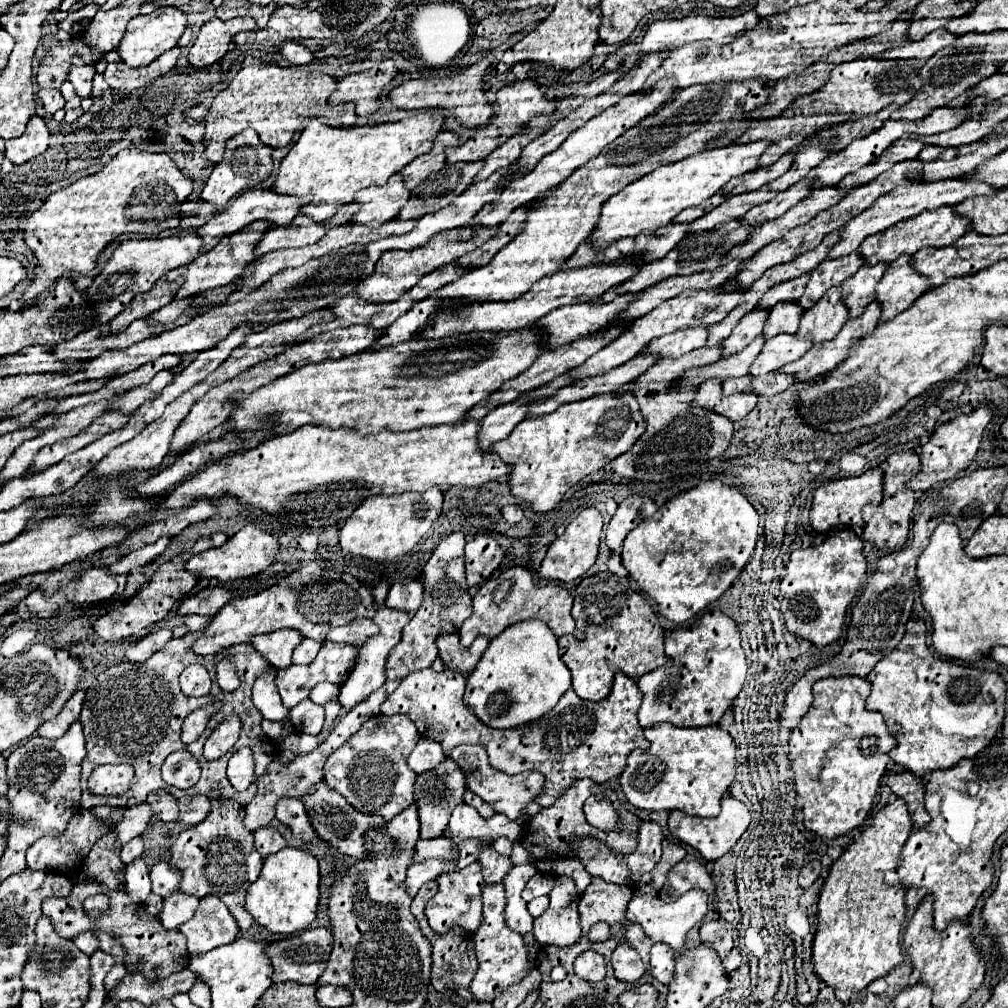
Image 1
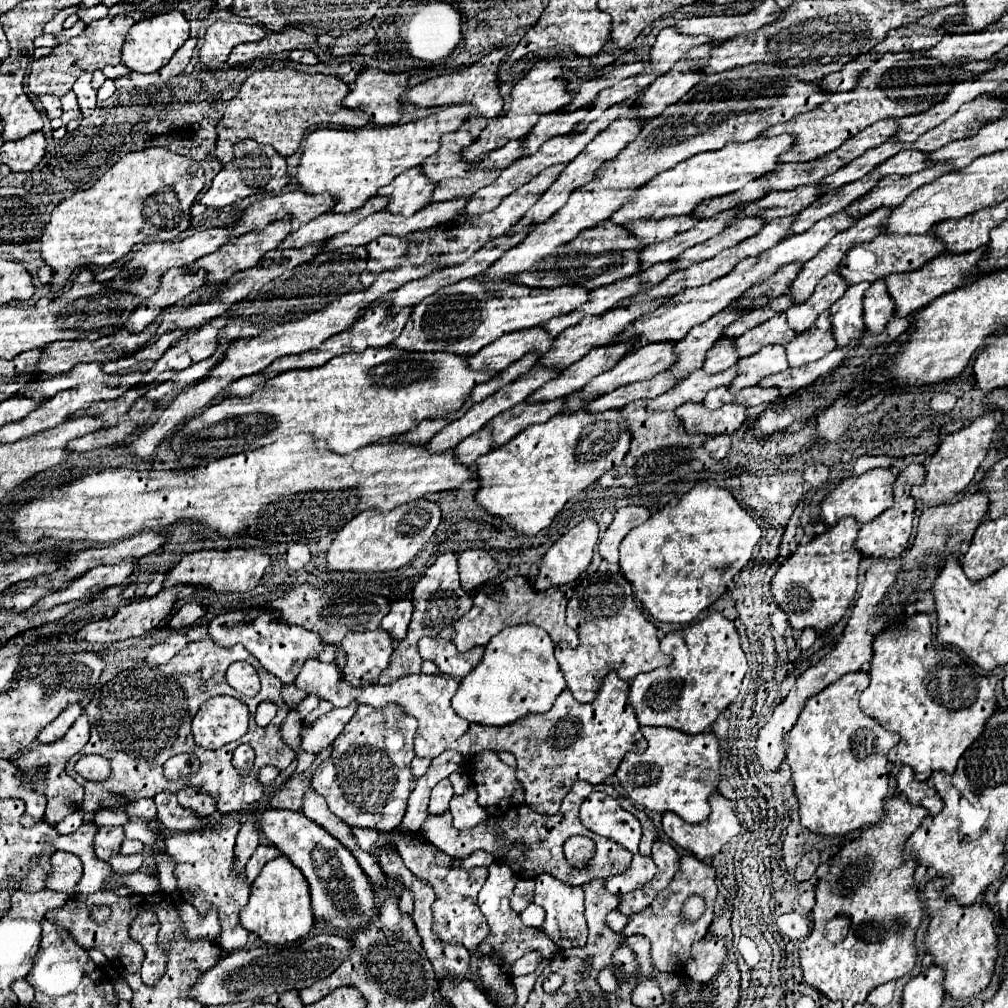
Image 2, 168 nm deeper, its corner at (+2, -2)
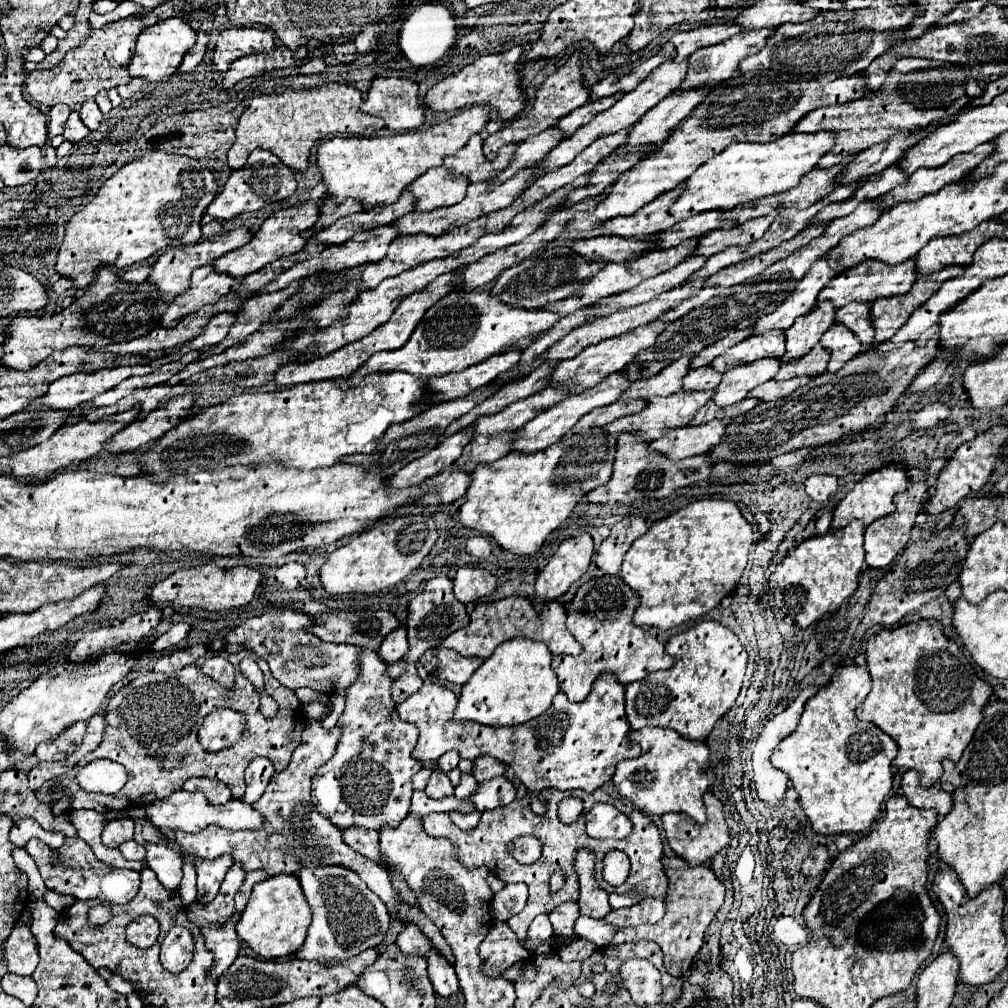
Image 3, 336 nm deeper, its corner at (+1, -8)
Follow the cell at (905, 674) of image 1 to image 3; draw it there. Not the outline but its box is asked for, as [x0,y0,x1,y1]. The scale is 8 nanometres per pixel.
[857,620,993,788]

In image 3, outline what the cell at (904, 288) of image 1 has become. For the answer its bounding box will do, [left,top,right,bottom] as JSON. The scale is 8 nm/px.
[835,302,875,348]

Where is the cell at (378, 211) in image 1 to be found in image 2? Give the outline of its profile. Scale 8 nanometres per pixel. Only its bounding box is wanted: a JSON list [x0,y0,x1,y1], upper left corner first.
[382,168,438,216]

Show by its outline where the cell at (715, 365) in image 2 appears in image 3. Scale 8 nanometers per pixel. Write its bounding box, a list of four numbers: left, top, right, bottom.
[683,366,723,390]

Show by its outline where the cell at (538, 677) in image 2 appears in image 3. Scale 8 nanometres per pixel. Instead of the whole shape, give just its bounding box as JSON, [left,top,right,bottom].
[455,638,559,726]

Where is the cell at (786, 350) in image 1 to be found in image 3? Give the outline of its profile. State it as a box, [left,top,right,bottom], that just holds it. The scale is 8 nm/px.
[713,358,781,406]

